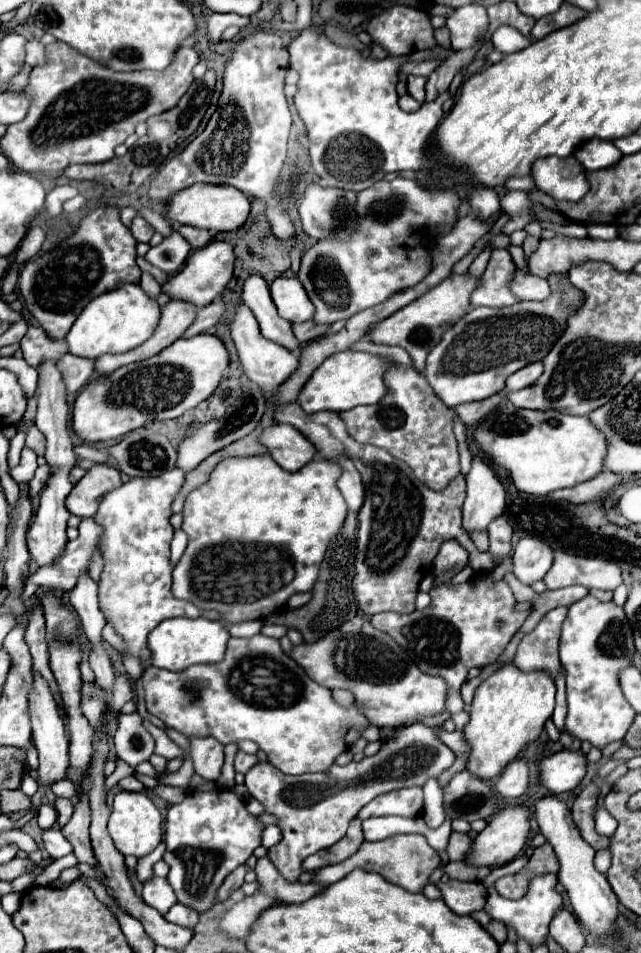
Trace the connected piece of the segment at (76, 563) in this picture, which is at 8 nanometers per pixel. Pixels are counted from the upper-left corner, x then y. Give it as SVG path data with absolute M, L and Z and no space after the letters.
M83 519L79 525L79 537L65 545L63 555L47 567L39 567L25 583L21 599L27 601L37 589L45 587L51 591L71 591L81 573L87 573L91 555L99 549L101 527L93 519Z

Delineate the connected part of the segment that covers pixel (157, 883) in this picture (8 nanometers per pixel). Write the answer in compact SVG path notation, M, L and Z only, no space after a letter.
M153 877L143 883L143 901L163 915L165 911L169 911L169 907L173 907L173 903L177 903L177 897L167 879Z

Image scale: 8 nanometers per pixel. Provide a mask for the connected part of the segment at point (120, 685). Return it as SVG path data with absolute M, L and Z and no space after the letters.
M117 675L117 687L113 687L113 709L117 711L117 715L119 715L119 709L127 701L131 701L131 697L133 697L133 691L131 691L127 679L123 675Z

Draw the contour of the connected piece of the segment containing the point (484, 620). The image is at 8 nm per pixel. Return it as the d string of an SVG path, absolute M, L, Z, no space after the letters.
M487 573L475 574L473 579L459 587L433 587L429 594L432 602L427 609L407 615L377 613L371 617L371 625L397 639L397 643L401 643L401 647L417 663L417 667L421 667L421 671L443 677L447 681L447 711L457 713L463 709L459 689L467 679L467 671L471 667L485 667L493 663L503 653L515 631L523 625L531 609L525 610L525 613L515 611L515 597L511 587L505 581L491 581Z

